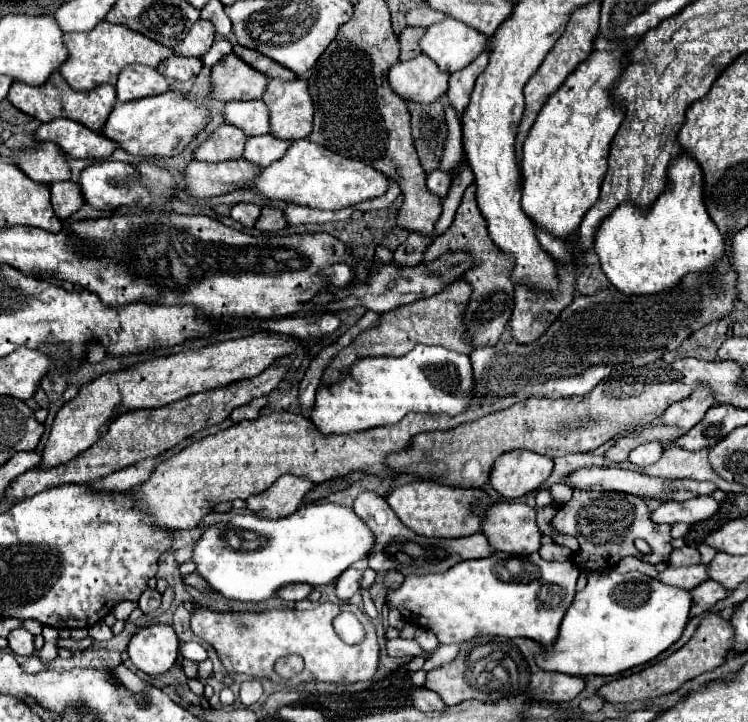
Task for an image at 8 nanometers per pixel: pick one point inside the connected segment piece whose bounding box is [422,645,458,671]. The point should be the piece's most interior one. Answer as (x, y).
(444, 653)

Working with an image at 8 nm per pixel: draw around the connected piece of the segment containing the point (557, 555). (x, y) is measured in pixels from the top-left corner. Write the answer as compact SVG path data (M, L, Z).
M556 543L542 545L538 553L542 559L548 559L548 561L570 561L570 557L572 557L572 551L568 547L562 547Z

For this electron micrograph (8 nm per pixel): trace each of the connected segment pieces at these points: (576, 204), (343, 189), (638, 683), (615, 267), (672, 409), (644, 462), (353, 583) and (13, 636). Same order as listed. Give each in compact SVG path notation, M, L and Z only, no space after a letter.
M596 35L594 51L544 103L526 137L522 157L522 209L554 237L566 237L576 231L600 195L608 165L608 145L624 119L624 109L612 105L608 93L612 93L612 81L620 77L620 57L632 45L636 45L636 39L612 49L604 37Z
M298 139L292 143L292 147L282 159L262 169L252 187L266 199L280 199L312 209L334 211L348 205L356 205L360 201L368 201L372 197L380 197L380 193L388 189L388 177L372 165L332 153L326 147L316 145L308 139Z
M708 613L700 627L696 629L694 637L676 653L672 653L668 659L658 661L656 665L646 667L640 673L628 675L628 677L620 677L616 681L606 683L604 687L600 687L598 695L610 703L630 703L630 701L646 701L646 699L654 699L666 693L676 691L682 683L694 679L700 673L712 671L718 665L722 665L728 657L728 653L732 651L732 623L726 621L720 613Z
M680 153L676 159L670 161L666 191L660 193L660 197L652 203L652 207L640 209L632 203L624 203L618 205L614 213L610 213L600 223L600 229L596 231L594 237L594 251L600 257L602 271L618 291L626 295L660 293L664 289L674 287L688 273L702 273L724 255L722 233L716 229L716 223L710 221L708 211L704 209L702 183L704 183L704 173L698 161L688 153Z
M696 389L696 393L688 395L688 399L682 399L678 403L672 403L664 415L664 425L678 425L684 433L688 433L712 407L712 393L704 393L704 389Z
M650 441L650 443L644 443L640 447L636 447L632 453L630 453L630 463L638 465L638 467L648 467L652 463L656 463L660 457L662 457L664 449L662 449L662 443L660 441Z
M346 569L338 579L336 579L336 597L340 601L348 601L356 591L360 591L360 579L362 579L362 573L356 571L356 569Z
M14 629L8 635L8 647L22 657L34 655L34 635L28 633L26 629Z

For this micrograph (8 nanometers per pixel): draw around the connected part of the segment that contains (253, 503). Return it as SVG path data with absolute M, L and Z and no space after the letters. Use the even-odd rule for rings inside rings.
M282 475L274 485L270 485L264 493L252 495L246 499L246 507L264 519L288 517L300 505L304 495L312 489L308 479L296 475Z

